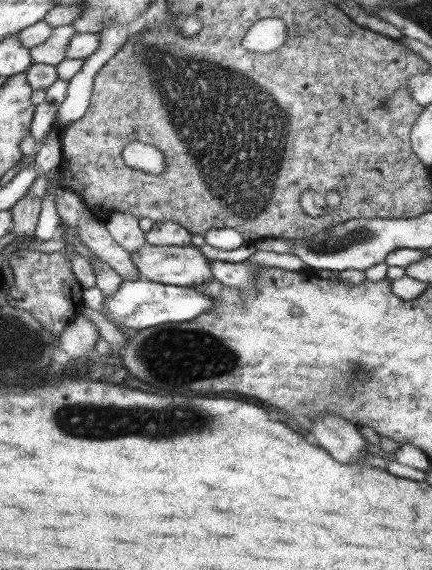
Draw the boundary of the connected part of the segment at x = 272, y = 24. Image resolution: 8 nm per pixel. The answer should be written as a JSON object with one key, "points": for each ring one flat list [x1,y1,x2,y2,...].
{"points":[[278,17,268,18,243,40,244,47,258,53,272,52,280,48,288,38,285,24]]}

